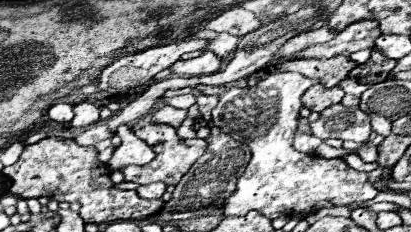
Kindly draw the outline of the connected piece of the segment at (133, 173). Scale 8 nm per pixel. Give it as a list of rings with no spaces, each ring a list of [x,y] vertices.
[[[152,114],[142,116],[138,122],[132,124],[132,132],[144,140],[154,152],[156,158],[150,164],[144,166],[124,166],[120,168],[120,172],[124,174],[126,182],[136,182],[136,184],[152,184],[152,182],[164,182],[164,184],[172,184],[176,186],[180,182],[180,178],[190,170],[190,166],[204,154],[208,142],[202,138],[180,138],[176,134],[176,128],[168,126],[168,124],[156,124],[152,122]]]

